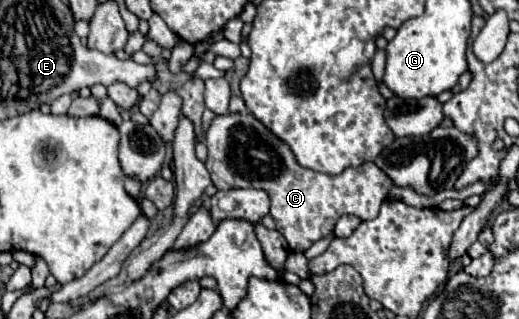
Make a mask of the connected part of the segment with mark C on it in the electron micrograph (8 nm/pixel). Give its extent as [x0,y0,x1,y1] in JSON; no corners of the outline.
[206,112,394,252]

